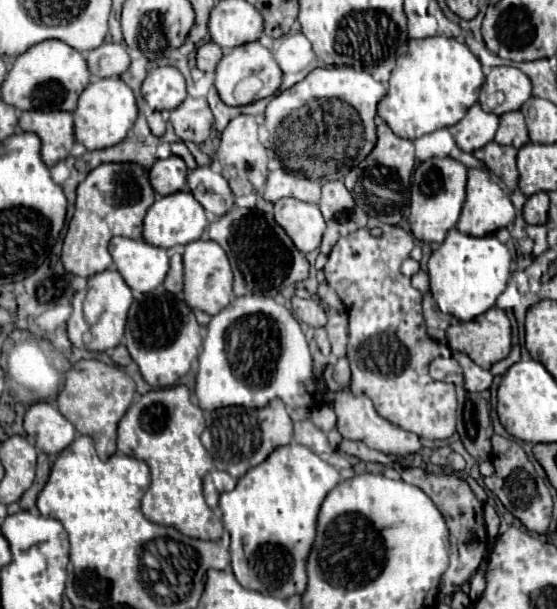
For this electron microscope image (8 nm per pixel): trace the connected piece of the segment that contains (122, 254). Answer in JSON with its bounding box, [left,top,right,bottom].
[108,237,168,293]

